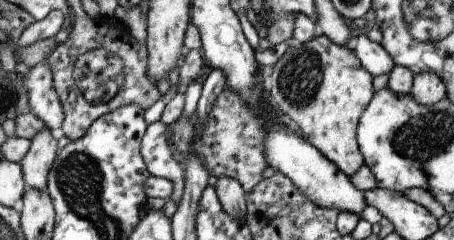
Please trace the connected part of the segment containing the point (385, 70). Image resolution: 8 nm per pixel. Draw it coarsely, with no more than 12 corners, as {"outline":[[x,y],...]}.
{"outline":[[358,31],[351,46],[360,65],[372,76],[387,76],[395,63],[379,43]]}

